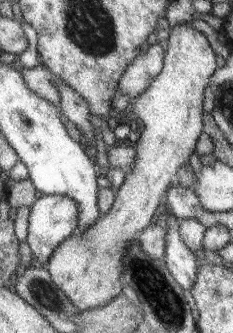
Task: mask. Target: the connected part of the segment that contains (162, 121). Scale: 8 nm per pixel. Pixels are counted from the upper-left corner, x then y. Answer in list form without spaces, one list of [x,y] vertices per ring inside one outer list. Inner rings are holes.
[[[179,23],[172,27],[167,42],[167,50],[164,53],[161,70],[157,76],[148,84],[148,87],[135,98],[129,101],[125,108],[128,114],[135,114],[135,121],[140,129],[136,136],[133,136],[130,145],[135,150],[134,163],[125,175],[125,181],[119,186],[114,194],[113,204],[106,213],[100,214],[95,222],[85,227],[80,233],[73,232],[59,247],[51,254],[51,257],[44,264],[44,268],[50,274],[50,279],[73,306],[80,311],[99,308],[107,304],[111,298],[122,294],[122,260],[129,241],[137,238],[137,235],[159,214],[156,209],[159,200],[170,184],[174,183],[177,170],[181,163],[187,162],[193,154],[198,136],[202,131],[203,109],[201,99],[203,88],[209,85],[209,76],[215,72],[215,57],[205,36],[192,28],[191,25]]]

